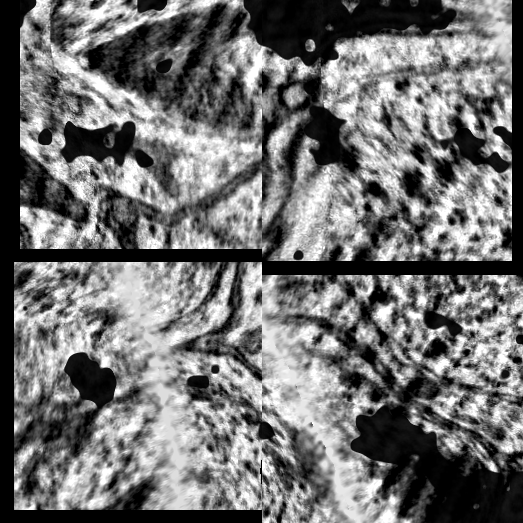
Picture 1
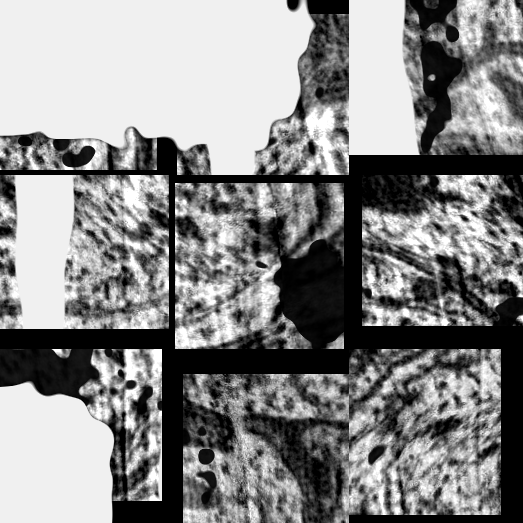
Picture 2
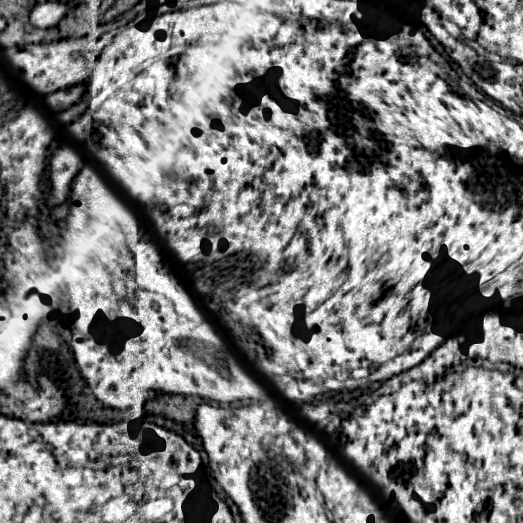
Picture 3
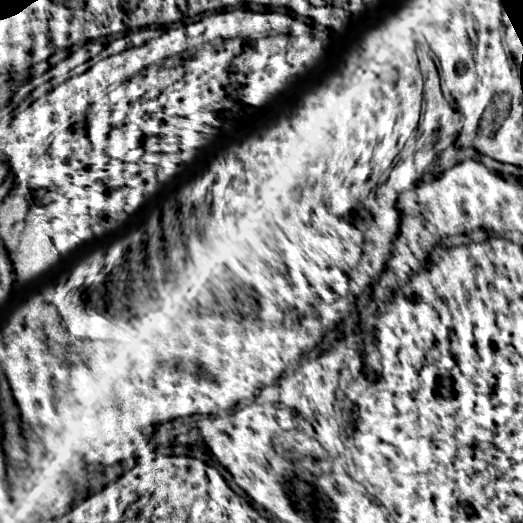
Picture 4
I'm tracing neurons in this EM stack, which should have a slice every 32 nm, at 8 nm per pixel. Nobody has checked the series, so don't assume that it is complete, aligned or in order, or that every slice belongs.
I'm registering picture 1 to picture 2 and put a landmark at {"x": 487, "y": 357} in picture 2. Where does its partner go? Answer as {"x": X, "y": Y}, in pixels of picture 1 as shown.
{"x": 46, "y": 382}

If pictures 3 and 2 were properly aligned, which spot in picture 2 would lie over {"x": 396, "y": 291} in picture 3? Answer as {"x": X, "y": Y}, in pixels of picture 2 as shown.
{"x": 430, "y": 430}

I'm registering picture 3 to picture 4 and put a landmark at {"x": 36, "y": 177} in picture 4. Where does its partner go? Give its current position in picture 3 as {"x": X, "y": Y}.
{"x": 106, "y": 109}

